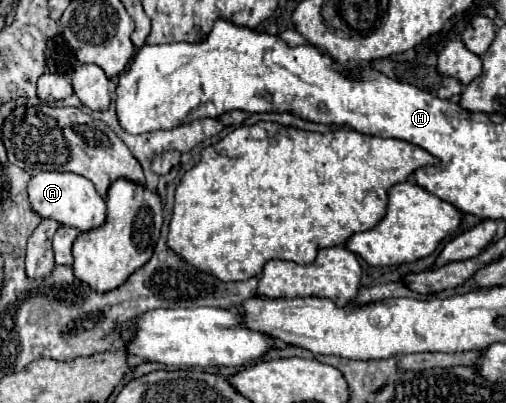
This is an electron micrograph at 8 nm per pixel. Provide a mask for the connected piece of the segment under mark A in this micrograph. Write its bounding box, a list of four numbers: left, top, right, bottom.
[28,171,106,231]

